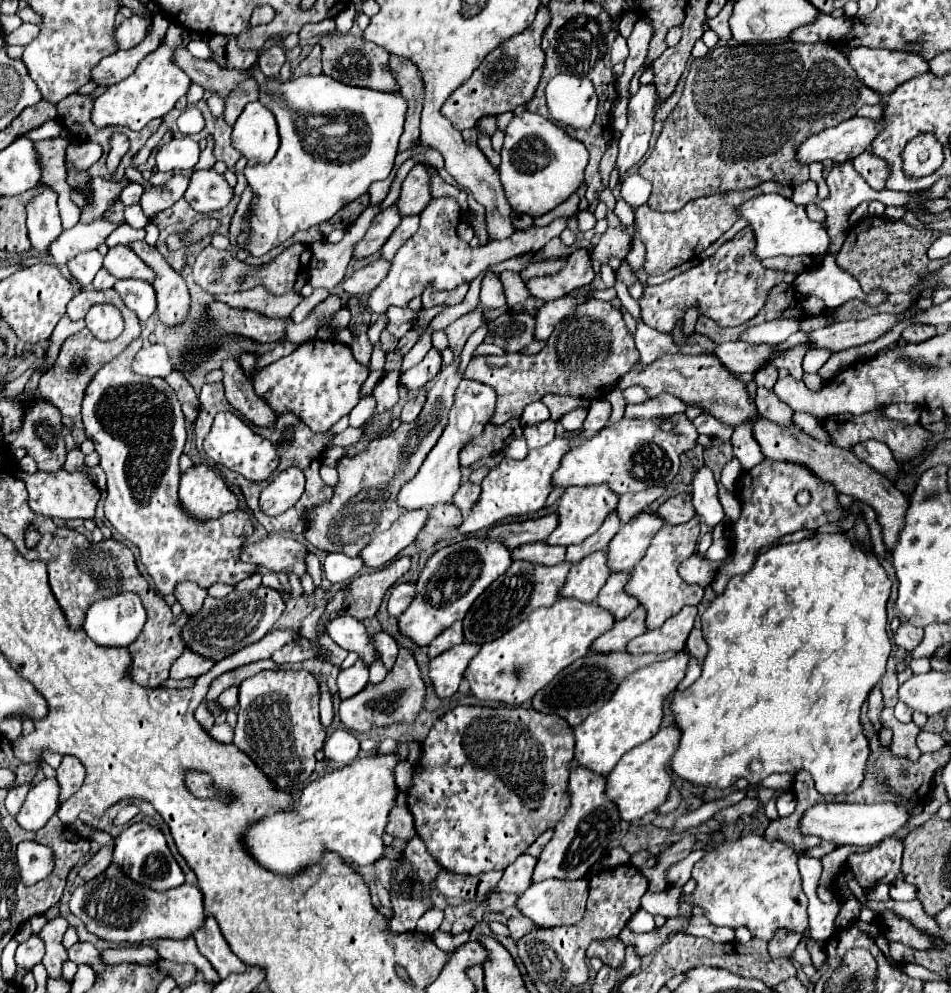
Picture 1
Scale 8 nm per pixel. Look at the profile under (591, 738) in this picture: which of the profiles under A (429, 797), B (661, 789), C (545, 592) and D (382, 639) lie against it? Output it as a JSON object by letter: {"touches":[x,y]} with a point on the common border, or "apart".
{"A":{"touches":[574,745]},"B":{"touches":[633,748]},"C":"apart","D":"apart"}

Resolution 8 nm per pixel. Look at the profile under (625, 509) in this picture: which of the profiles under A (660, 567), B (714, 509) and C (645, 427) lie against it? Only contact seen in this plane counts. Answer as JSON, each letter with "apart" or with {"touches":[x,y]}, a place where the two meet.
{"A":"apart","B":"apart","C":{"touches":[644,489]}}

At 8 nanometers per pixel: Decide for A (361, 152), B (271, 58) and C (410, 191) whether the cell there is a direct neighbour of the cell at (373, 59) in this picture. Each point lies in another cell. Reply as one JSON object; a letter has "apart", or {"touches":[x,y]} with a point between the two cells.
{"A":{"touches":[358,86]},"B":"apart","C":"apart"}

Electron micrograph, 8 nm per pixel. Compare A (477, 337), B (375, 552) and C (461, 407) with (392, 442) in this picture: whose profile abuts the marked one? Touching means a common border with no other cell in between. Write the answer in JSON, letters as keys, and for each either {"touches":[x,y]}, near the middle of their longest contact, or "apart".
{"A":{"touches":[463,347]},"B":{"touches":[378,533]},"C":{"touches":[430,449]}}

